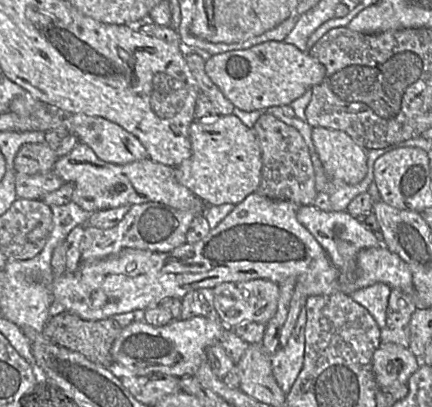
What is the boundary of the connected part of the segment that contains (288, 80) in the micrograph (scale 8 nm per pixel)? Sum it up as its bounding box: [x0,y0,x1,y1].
[205,41,326,112]

